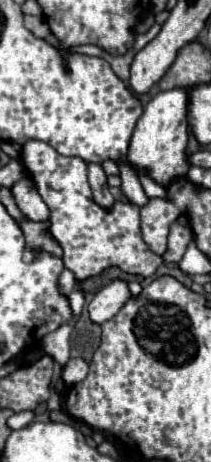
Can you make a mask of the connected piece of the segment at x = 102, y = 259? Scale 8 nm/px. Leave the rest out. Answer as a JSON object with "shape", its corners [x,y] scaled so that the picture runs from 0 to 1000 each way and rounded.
{"shape":[[[133,303],[104,316],[104,351],[133,377],[152,381],[180,420],[237,450],[237,506],[294,532],[303,580],[341,584],[370,615],[427,597],[464,597],[483,584],[521,576],[559,576],[569,584],[673,602],[720,597],[768,567],[844,571],[891,524],[910,519],[910,502],[825,481],[796,541],[768,554],[730,550],[701,537],[701,528],[673,519],[664,450],[645,442],[540,437],[540,446],[502,455],[436,433],[408,351],[389,342],[313,342],[284,338],[218,307]]]}

